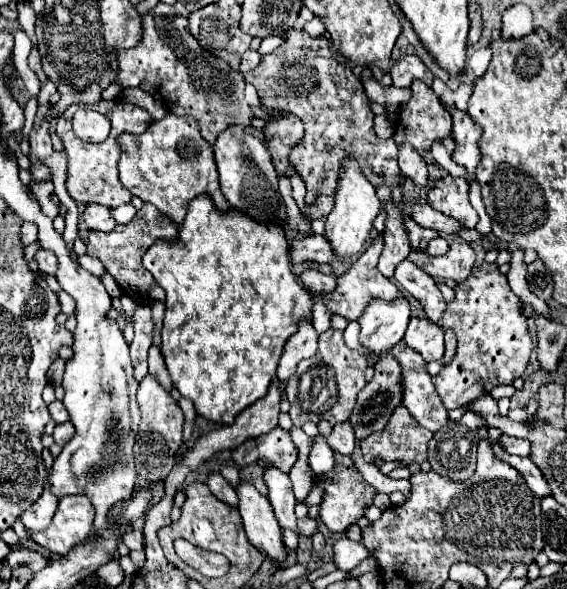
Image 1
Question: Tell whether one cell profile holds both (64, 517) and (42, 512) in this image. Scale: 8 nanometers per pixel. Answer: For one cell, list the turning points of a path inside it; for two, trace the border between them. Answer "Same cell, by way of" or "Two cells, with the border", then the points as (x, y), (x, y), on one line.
Two cells, with the border (31, 537), (38, 531), (42, 532), (50, 524), (58, 508), (60, 498)

